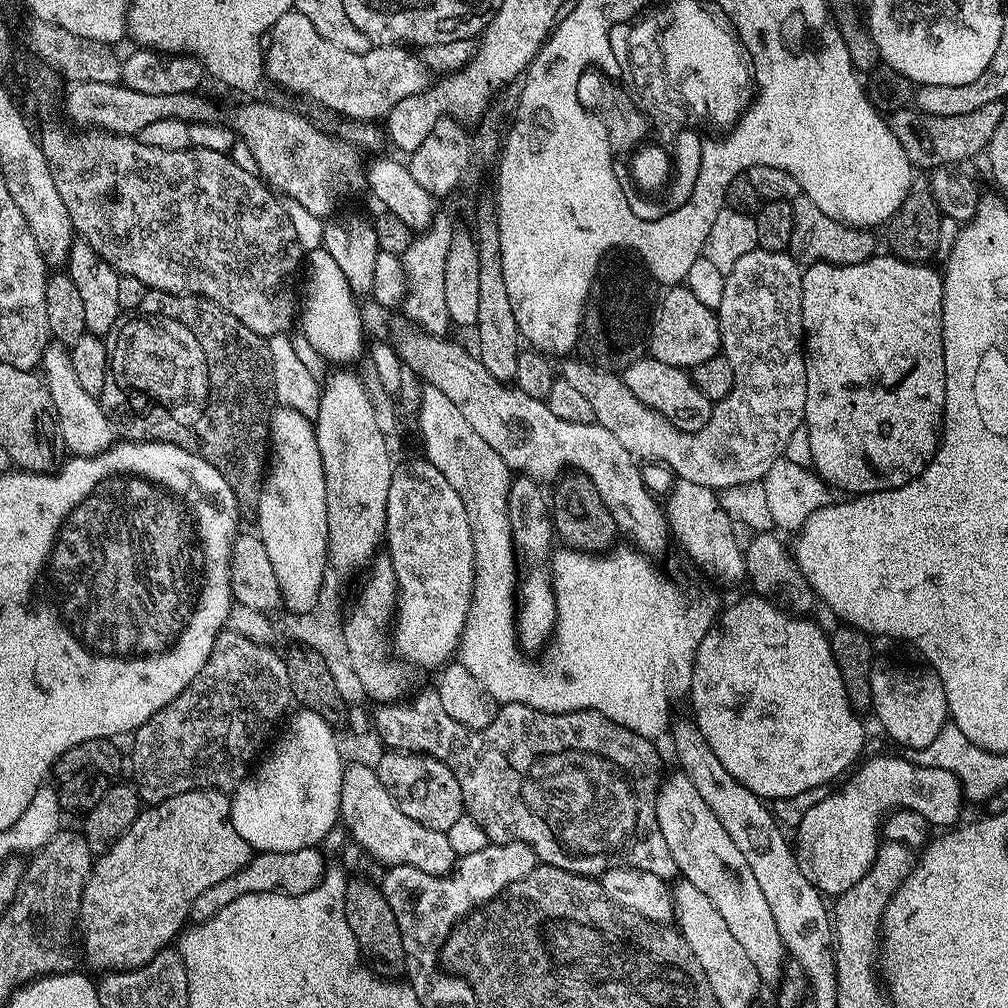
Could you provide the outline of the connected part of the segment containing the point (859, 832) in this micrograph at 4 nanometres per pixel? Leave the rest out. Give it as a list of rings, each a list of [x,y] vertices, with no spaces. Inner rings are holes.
[[[867,758],[822,802],[803,815],[796,827],[794,851],[806,880],[826,896],[837,896],[857,884],[876,860],[885,818],[898,810],[922,814],[931,827],[950,828],[960,819],[964,793],[956,775],[938,767],[924,767],[910,758]]]

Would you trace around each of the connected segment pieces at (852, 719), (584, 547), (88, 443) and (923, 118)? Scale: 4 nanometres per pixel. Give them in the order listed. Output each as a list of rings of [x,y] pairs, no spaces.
[[[748,594],[745,600],[730,605],[725,612],[722,612],[722,620],[723,616],[724,629],[721,632],[719,630],[708,632],[706,638],[702,638],[702,642],[698,646],[696,660],[692,664],[692,686],[690,689],[693,712],[691,715],[694,717],[696,729],[706,738],[706,742],[710,742],[710,750],[714,750],[714,754],[718,754],[718,762],[722,762],[722,766],[726,766],[726,770],[730,770],[730,774],[734,774],[734,778],[738,778],[738,782],[742,782],[742,786],[746,786],[746,790],[750,790],[765,802],[794,798],[794,794],[802,794],[806,790],[831,785],[831,780],[839,781],[861,759],[860,751],[864,748],[864,724],[860,721],[863,719],[848,701],[846,686],[842,682],[842,674],[838,670],[838,662],[834,662],[829,633],[823,632],[812,621],[812,618],[793,614],[781,608],[779,604],[755,594]]]
[[[568,470],[555,481],[554,487],[556,489],[550,492],[550,515],[559,543],[578,552],[603,554],[609,551],[617,543],[618,529],[614,514],[610,514],[606,502],[602,502],[602,494],[598,494],[594,482],[590,482],[586,474]]]
[[[49,343],[42,361],[42,379],[52,399],[51,411],[54,413],[54,423],[58,429],[59,439],[61,441],[64,439],[64,444],[69,448],[72,456],[93,456],[112,447],[114,425],[102,410],[99,399],[86,394],[86,390],[78,386],[78,377],[74,375],[72,358],[66,351],[65,345]]]
[[[999,100],[981,106],[970,114],[938,118],[917,112],[915,107],[909,106],[891,113],[890,127],[894,138],[898,138],[898,143],[902,145],[902,150],[906,150],[906,158],[910,158],[913,169],[933,170],[945,166],[960,166],[963,160],[968,160],[979,152],[981,155],[994,138],[994,130],[998,130],[998,122],[1002,122],[1005,110],[1005,101]]]

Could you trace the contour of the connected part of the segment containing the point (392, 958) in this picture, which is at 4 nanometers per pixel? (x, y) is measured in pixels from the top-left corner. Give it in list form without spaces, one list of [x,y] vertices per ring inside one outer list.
[[[365,878],[349,879],[344,886],[344,905],[346,922],[350,922],[350,930],[354,930],[360,954],[370,961],[372,971],[381,978],[399,977],[399,972],[403,973],[406,968],[402,934],[398,930],[394,910],[390,910],[390,902],[386,902],[383,887]]]

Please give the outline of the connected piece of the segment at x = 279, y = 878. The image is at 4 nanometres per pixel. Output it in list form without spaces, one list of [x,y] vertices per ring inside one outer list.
[[[319,847],[303,848],[302,850],[290,850],[289,852],[256,852],[252,861],[242,870],[238,870],[230,878],[222,878],[222,882],[214,882],[210,890],[202,890],[198,898],[192,903],[190,913],[193,921],[210,920],[218,910],[230,906],[234,898],[246,894],[266,894],[267,892],[281,892],[287,896],[306,894],[314,890],[323,880],[326,871],[324,856]]]

